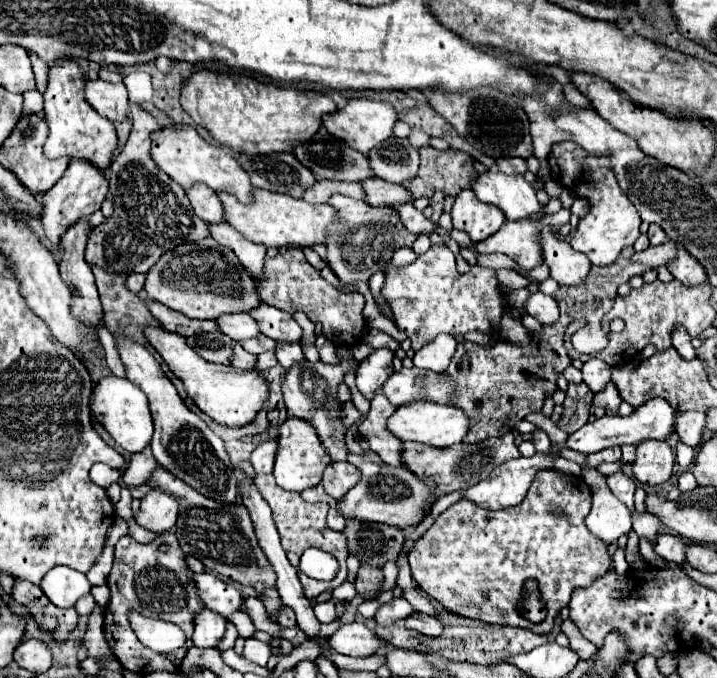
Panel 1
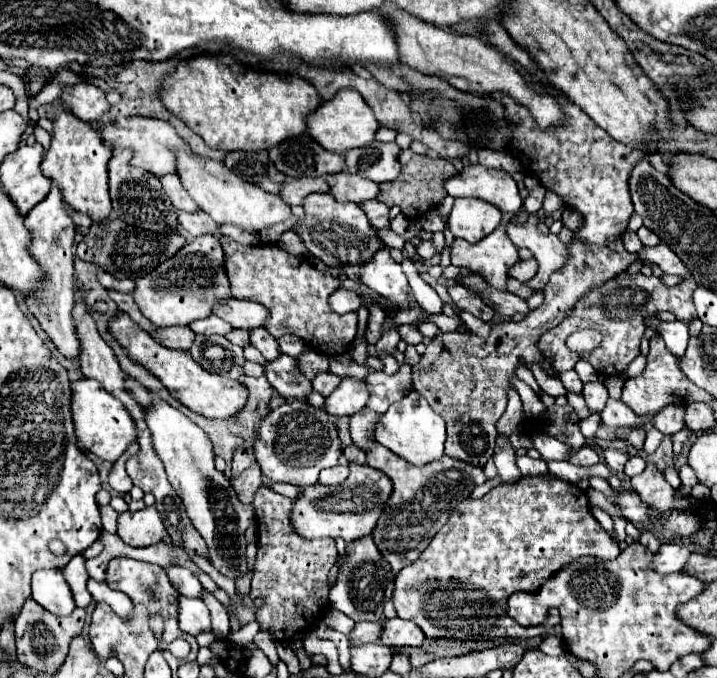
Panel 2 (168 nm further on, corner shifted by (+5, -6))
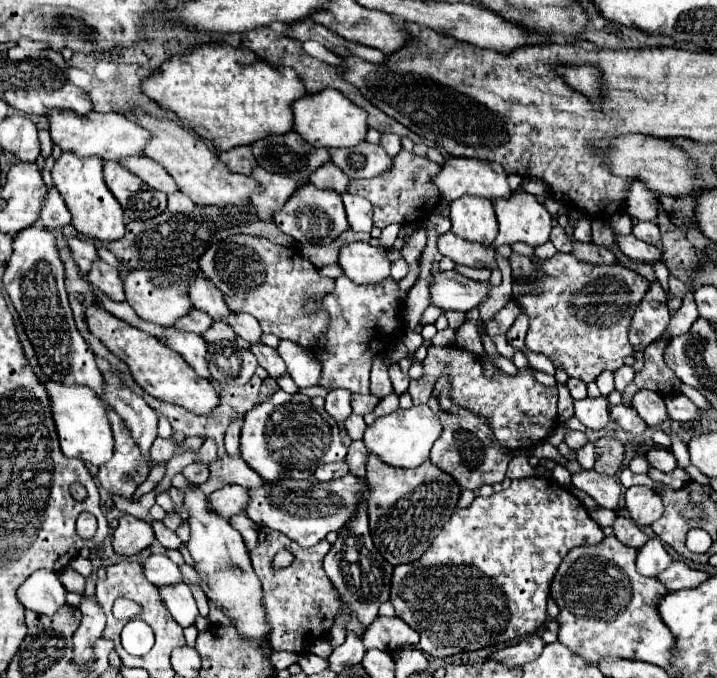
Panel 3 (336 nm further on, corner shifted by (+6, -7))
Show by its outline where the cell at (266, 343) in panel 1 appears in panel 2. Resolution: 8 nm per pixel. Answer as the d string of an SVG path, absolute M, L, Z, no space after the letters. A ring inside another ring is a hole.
M232 330L230 334L226 334L226 338L232 342L232 344L238 344L238 346L248 346L250 344L250 334L246 330Z

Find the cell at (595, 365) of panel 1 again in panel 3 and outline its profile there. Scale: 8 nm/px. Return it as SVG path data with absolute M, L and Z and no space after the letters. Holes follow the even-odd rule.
M605 397L597 399L583 399L575 401L575 417L587 427L587 429L605 429L609 425L609 403Z

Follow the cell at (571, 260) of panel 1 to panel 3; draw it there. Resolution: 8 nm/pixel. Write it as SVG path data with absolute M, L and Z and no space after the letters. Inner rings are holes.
M517 189L509 199L493 199L493 205L499 221L499 235L493 247L513 245L517 241L537 247L549 241L551 215L535 195Z

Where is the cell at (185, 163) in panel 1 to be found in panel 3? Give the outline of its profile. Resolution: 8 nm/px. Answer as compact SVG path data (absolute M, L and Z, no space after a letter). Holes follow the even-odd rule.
M49 111L49 115L45 117L49 123L51 141L59 145L63 151L73 151L81 157L97 155L105 161L119 161L123 157L143 155L143 147L149 141L149 131L121 113L89 111L89 115L73 115L73 111Z

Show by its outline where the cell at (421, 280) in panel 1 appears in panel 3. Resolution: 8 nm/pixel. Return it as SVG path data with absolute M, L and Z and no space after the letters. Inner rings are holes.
M361 241L343 245L337 263L353 283L379 283L389 277L391 267L383 247L371 247Z

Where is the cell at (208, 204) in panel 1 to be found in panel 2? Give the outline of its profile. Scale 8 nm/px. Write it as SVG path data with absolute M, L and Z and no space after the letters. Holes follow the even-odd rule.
M166 174L164 178L160 178L170 202L174 204L176 210L186 210L186 212L194 212L198 210L200 206L190 198L190 194L184 190L178 174Z

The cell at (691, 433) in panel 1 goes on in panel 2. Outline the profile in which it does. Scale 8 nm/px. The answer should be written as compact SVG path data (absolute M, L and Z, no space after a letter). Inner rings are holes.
M666 406L662 408L654 418L652 418L654 428L658 428L662 434L672 436L676 432L680 432L682 428L686 428L684 422L684 408L682 406Z

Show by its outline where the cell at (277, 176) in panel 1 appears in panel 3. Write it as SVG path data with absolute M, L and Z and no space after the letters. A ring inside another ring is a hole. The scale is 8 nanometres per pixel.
M237 147L225 153L219 153L219 159L233 171L233 173L243 173L249 175L253 167L257 167L257 161L251 153L251 147Z

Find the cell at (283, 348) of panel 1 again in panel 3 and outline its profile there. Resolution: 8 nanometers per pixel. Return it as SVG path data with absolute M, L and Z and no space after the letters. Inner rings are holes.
M233 313L229 319L223 319L237 335L241 335L247 343L261 341L261 329L257 319L253 319L247 313Z

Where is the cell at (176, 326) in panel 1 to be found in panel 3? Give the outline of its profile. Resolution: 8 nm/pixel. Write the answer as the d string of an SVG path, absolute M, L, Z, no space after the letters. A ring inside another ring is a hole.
M95 259L91 271L87 273L87 279L89 279L93 285L97 285L109 299L121 301L123 283L121 283L121 277L119 277L117 267L107 265L107 263L101 261L101 259Z

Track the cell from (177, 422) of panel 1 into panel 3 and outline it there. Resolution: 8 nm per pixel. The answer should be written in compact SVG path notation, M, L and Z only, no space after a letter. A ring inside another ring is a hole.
M177 473L171 479L171 485L177 489L187 489L185 493L185 505L189 507L189 525L191 525L191 539L187 543L191 557L195 561L195 571L201 581L201 589L205 591L207 599L215 603L235 625L239 637L253 647L257 647L263 657L271 657L275 653L271 641L269 641L269 625L265 617L263 607L263 591L261 583L251 567L247 547L243 543L243 537L239 531L235 531L229 523L229 519L223 519L207 509L207 497L201 493L201 489L185 479L183 473Z

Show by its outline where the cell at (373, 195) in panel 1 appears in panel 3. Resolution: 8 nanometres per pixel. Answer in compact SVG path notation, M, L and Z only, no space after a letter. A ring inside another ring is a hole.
M331 161L321 165L317 171L313 171L313 175L309 177L309 181L315 187L323 187L323 189L333 189L337 193L345 193L349 187L349 177Z

